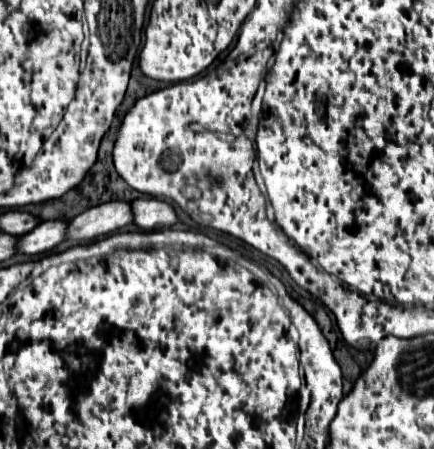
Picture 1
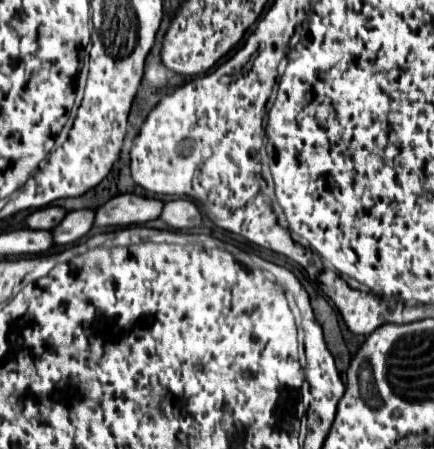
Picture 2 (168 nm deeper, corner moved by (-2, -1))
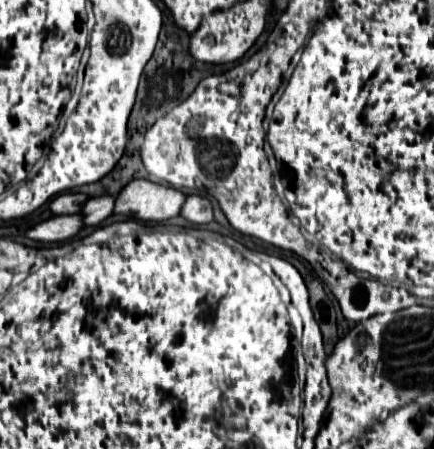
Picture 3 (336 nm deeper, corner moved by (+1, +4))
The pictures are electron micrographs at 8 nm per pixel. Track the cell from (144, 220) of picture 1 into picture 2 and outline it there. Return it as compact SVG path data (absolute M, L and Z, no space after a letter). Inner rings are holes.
M180 198L164 202L160 220L164 220L174 230L188 230L202 222L202 214L194 202Z

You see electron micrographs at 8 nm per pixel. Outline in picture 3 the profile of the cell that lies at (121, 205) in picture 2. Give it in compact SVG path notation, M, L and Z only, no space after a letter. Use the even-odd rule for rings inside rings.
M135 179L117 195L115 213L135 217L137 221L167 221L181 213L181 203L185 203L185 199L187 199L187 195L179 189L165 187L165 185L153 183L149 179Z

